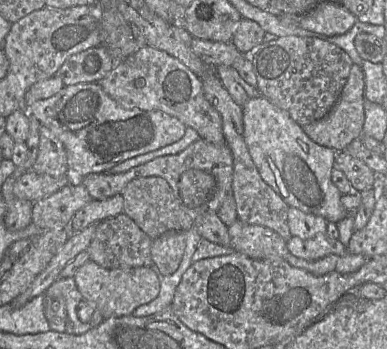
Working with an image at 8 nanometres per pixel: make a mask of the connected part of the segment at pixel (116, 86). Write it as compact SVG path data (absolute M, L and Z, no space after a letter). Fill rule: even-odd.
M143 45L124 60L116 61L115 67L99 84L110 98L125 109L162 111L194 129L201 139L215 145L226 144L221 116L205 98L201 78L164 51Z

